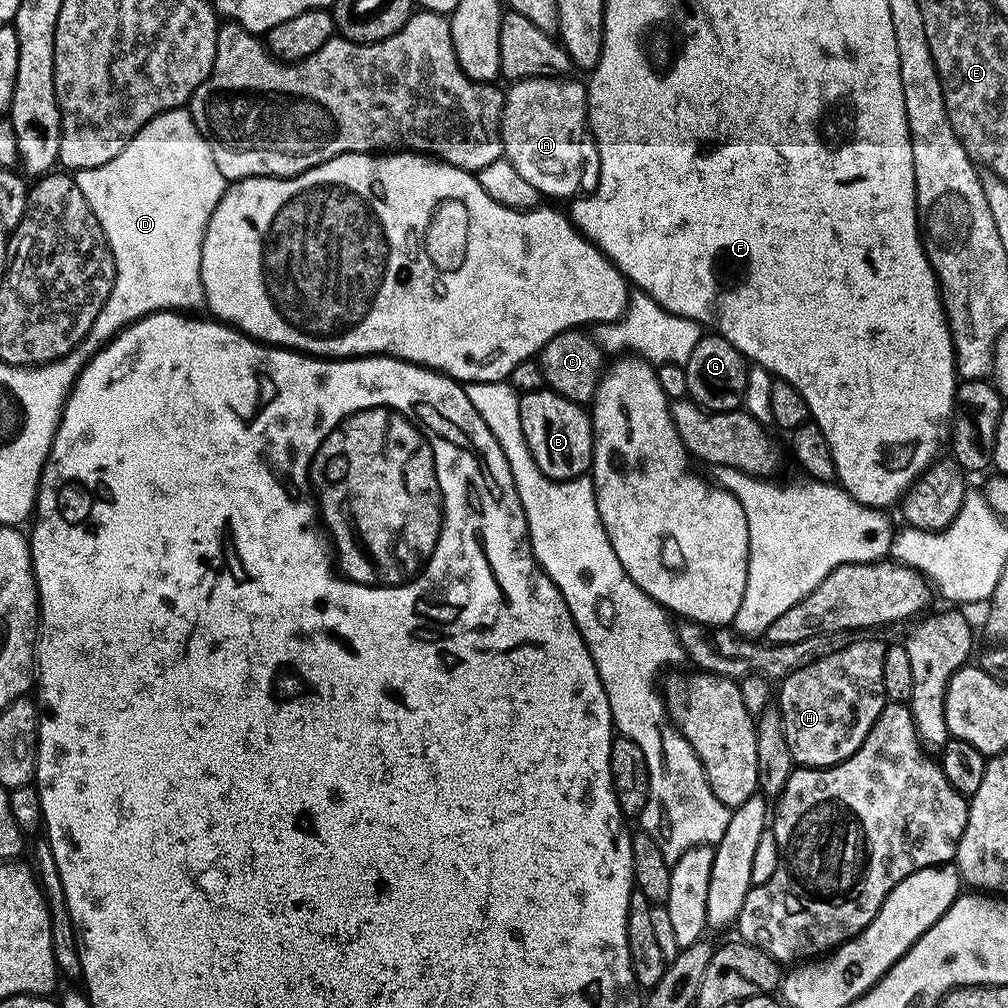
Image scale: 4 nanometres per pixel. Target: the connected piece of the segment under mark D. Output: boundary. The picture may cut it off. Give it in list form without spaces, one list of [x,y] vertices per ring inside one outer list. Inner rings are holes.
[[[181,110],[179,112],[162,113],[158,118],[150,121],[132,139],[130,146],[126,146],[126,150],[122,150],[122,154],[118,154],[118,158],[114,158],[114,162],[94,170],[75,173],[75,177],[82,194],[86,194],[86,202],[90,202],[90,210],[94,210],[98,222],[102,222],[102,230],[110,242],[112,253],[116,259],[116,268],[193,268],[198,275],[202,274],[206,255],[206,243],[204,244],[204,240],[207,241],[209,239],[208,227],[212,221],[214,210],[218,210],[218,206],[222,202],[222,198],[225,192],[228,191],[230,184],[229,181],[225,180],[222,170],[218,170],[218,162],[214,162],[214,154],[210,150],[206,138],[193,122],[191,111]]]

